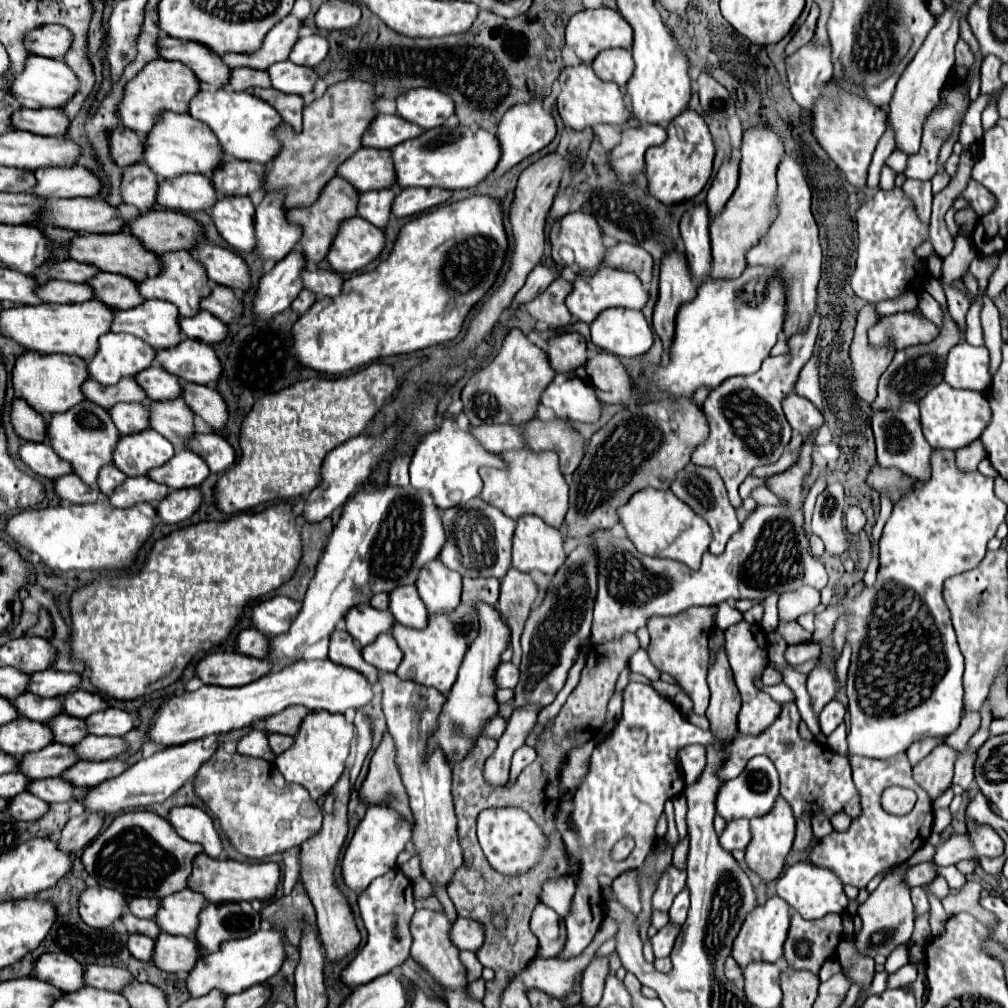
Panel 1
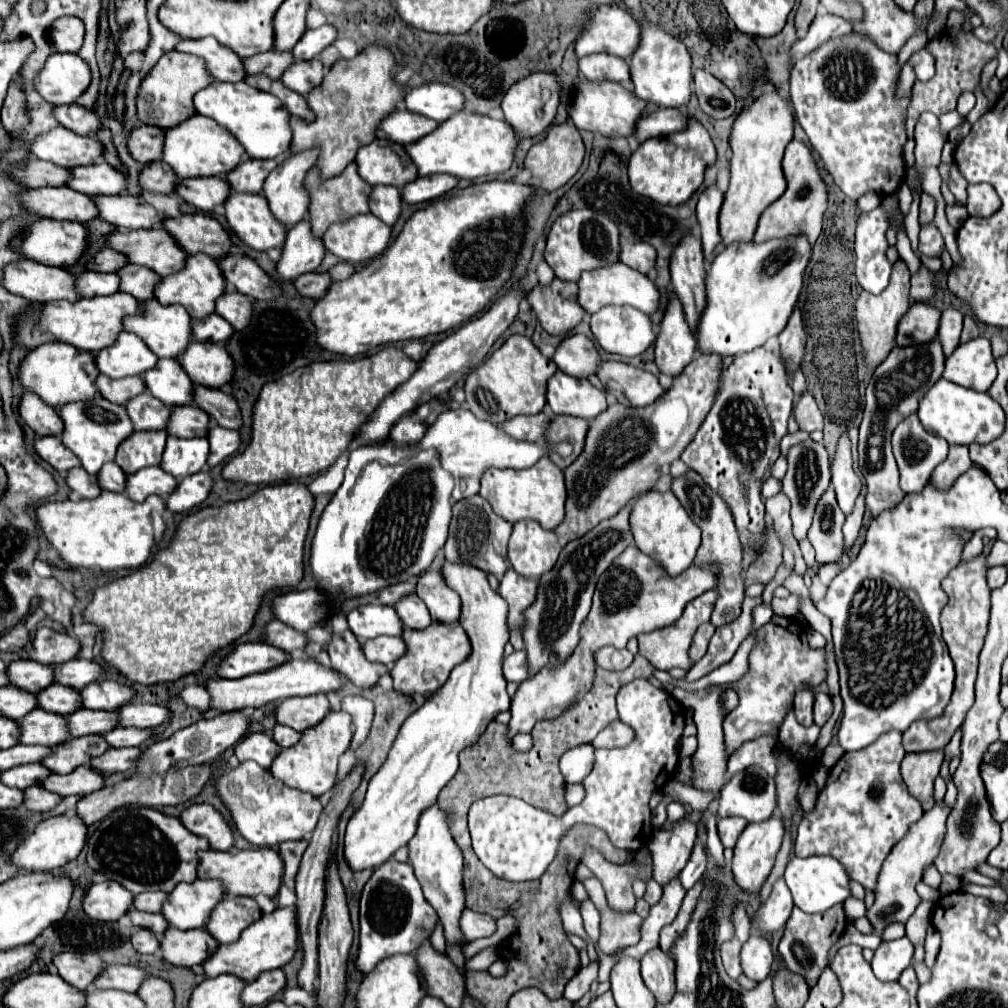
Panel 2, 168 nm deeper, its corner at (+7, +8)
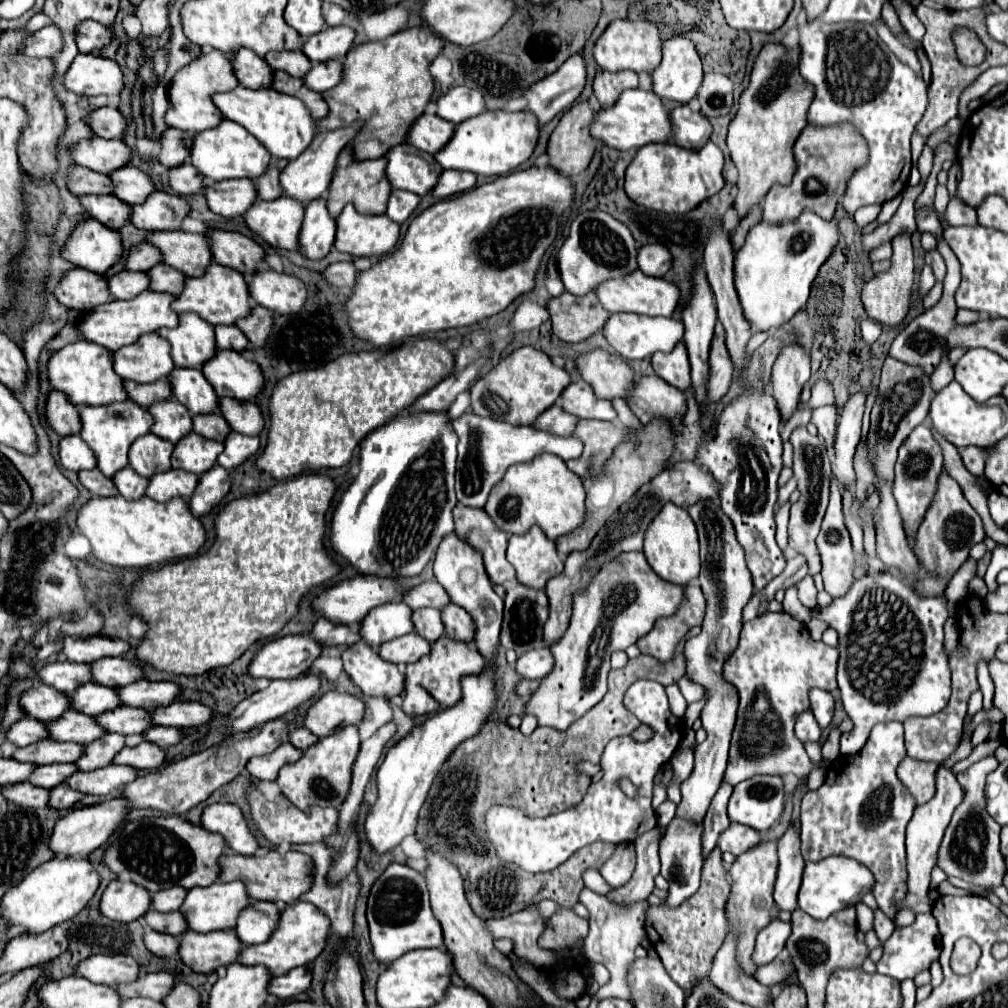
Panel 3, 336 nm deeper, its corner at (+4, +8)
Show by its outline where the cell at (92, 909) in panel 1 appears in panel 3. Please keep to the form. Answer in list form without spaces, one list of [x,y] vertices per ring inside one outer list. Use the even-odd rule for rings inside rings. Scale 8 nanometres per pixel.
[[[113,880],[101,896],[101,914],[115,922],[133,922],[149,910],[151,894],[133,882]]]

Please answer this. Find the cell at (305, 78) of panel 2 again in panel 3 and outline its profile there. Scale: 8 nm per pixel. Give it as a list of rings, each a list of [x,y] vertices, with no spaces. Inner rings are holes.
[[[335,60],[313,64],[311,70],[303,78],[307,88],[311,88],[313,92],[331,90],[339,80],[341,80],[341,64]]]

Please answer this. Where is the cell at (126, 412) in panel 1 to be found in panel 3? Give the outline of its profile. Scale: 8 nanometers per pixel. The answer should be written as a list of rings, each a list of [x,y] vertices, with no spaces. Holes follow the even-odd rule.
[[[159,400],[151,404],[147,410],[155,420],[151,432],[159,438],[165,438],[175,444],[179,438],[191,432],[191,414],[183,404],[177,404],[177,400]]]

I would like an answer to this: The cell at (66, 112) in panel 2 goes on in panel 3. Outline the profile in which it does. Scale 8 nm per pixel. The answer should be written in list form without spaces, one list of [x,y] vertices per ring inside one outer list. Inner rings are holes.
[[[97,108],[87,114],[85,122],[101,138],[121,138],[125,130],[125,118],[117,108]]]

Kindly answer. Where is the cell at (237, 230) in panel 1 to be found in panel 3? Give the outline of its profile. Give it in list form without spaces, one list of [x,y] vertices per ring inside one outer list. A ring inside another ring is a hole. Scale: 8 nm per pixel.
[[[281,196],[277,200],[255,200],[243,218],[249,230],[269,246],[297,250],[303,212],[305,208],[301,208],[297,200]]]

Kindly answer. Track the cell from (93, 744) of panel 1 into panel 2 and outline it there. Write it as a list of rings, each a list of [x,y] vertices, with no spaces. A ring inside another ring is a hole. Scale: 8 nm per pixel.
[[[114,728],[104,734],[106,742],[114,748],[122,746],[140,746],[142,742],[150,740],[154,736],[154,730],[138,730],[138,728]]]

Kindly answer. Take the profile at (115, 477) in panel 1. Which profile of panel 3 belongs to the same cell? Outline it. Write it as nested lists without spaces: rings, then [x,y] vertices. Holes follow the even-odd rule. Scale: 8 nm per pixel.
[[[129,466],[115,472],[115,476],[111,480],[113,480],[115,488],[119,490],[119,494],[127,500],[141,498],[145,494],[145,488],[147,488],[147,478],[137,476],[137,472],[133,472]]]

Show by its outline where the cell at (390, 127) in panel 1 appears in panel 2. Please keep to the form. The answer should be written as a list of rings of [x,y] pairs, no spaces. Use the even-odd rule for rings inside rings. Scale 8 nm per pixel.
[[[396,110],[386,120],[382,120],[376,136],[406,146],[406,144],[418,142],[420,138],[430,134],[436,126],[438,126],[438,122],[434,122],[426,116],[418,116],[408,110]]]

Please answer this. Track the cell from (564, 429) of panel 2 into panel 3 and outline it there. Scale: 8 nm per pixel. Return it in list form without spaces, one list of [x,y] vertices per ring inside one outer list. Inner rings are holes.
[[[579,420],[573,434],[583,442],[585,450],[577,460],[569,460],[567,468],[577,476],[585,476],[603,470],[603,464],[611,456],[613,448],[621,440],[625,440],[627,428],[617,426],[613,422]]]

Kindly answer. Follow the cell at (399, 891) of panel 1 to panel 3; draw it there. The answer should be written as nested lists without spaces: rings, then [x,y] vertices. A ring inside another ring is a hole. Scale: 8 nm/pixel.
[[[389,864],[387,870],[375,880],[367,900],[367,922],[373,956],[385,964],[411,950],[443,946],[441,924],[431,912],[425,880],[419,872],[405,864]]]

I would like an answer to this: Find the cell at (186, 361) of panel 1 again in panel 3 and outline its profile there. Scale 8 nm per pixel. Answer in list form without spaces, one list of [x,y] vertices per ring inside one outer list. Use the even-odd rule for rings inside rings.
[[[217,350],[215,356],[201,366],[201,372],[209,380],[209,384],[215,388],[219,398],[229,396],[237,400],[253,400],[261,390],[261,368],[257,368],[253,360],[247,360],[233,350]]]

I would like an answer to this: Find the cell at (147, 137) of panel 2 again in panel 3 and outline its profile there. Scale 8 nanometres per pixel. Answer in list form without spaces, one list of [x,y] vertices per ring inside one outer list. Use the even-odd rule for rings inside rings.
[[[167,128],[161,134],[159,144],[161,144],[161,152],[159,152],[157,160],[167,168],[183,164],[183,160],[189,156],[189,136],[187,136],[187,132],[181,132],[177,128]]]

